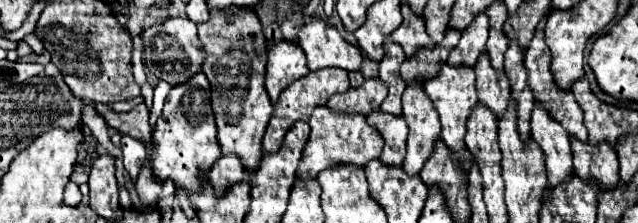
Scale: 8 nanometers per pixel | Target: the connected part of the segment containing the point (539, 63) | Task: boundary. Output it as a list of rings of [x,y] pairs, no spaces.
[[[542,19],[542,23],[538,25],[536,35],[534,35],[532,43],[530,43],[530,49],[526,51],[526,57],[524,57],[530,91],[534,93],[534,101],[540,103],[550,113],[550,117],[554,117],[554,121],[558,121],[566,129],[568,137],[576,137],[578,141],[586,143],[588,133],[586,133],[586,127],[582,125],[582,109],[580,109],[580,105],[576,103],[576,99],[574,99],[574,95],[570,91],[562,91],[554,83],[552,71],[550,71],[550,51],[548,51],[546,43],[544,43],[544,23],[546,23],[546,19]]]

